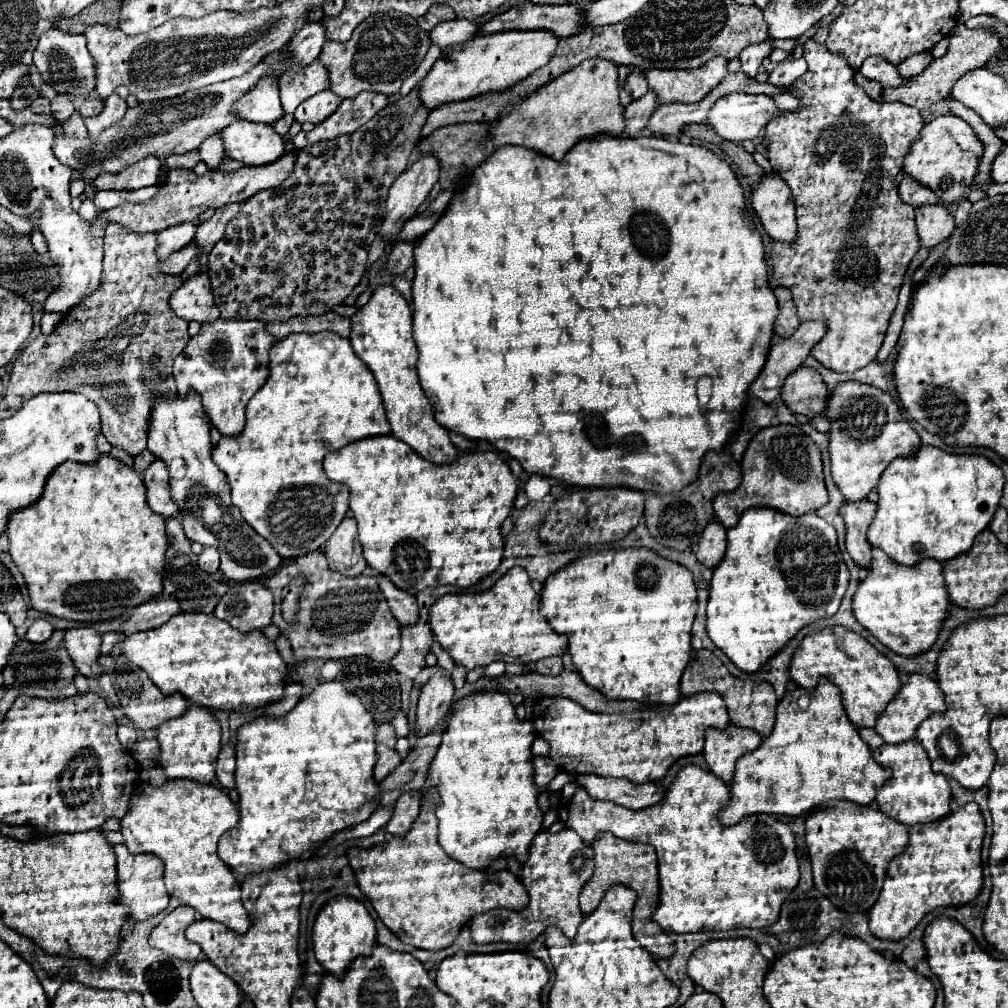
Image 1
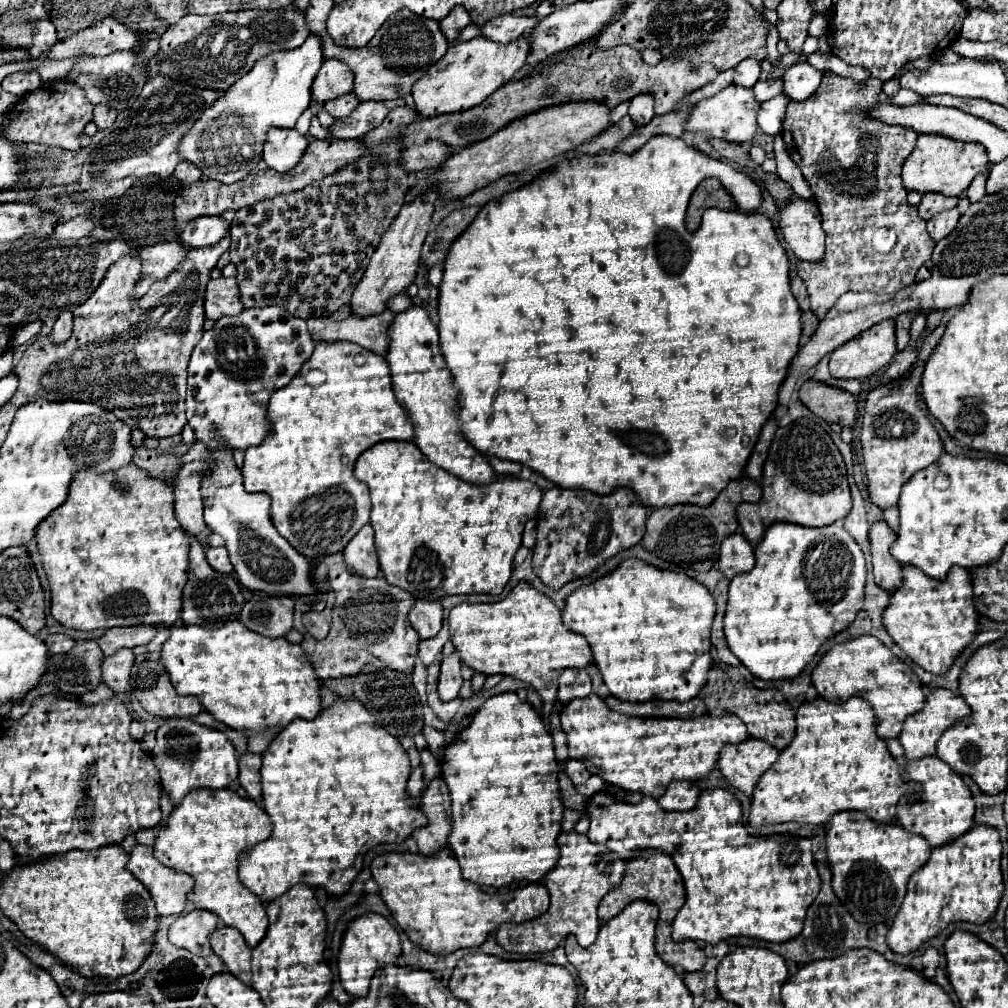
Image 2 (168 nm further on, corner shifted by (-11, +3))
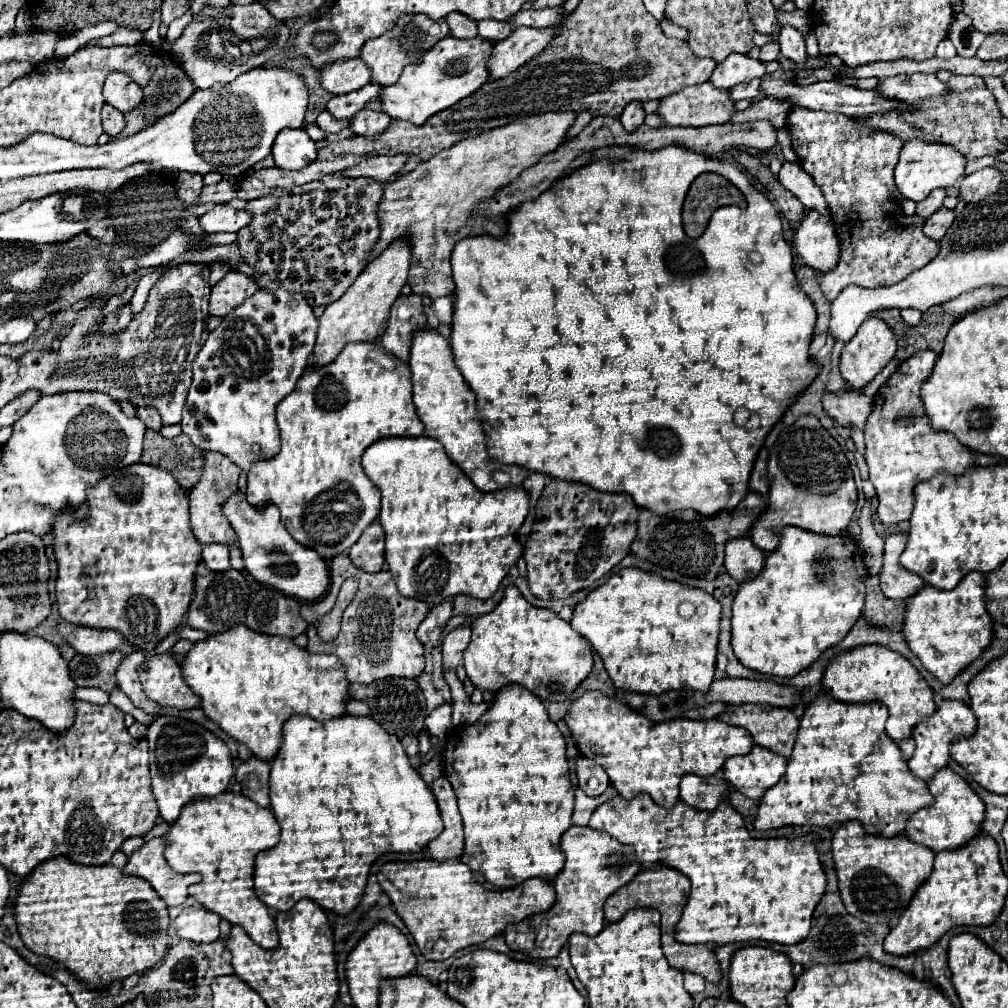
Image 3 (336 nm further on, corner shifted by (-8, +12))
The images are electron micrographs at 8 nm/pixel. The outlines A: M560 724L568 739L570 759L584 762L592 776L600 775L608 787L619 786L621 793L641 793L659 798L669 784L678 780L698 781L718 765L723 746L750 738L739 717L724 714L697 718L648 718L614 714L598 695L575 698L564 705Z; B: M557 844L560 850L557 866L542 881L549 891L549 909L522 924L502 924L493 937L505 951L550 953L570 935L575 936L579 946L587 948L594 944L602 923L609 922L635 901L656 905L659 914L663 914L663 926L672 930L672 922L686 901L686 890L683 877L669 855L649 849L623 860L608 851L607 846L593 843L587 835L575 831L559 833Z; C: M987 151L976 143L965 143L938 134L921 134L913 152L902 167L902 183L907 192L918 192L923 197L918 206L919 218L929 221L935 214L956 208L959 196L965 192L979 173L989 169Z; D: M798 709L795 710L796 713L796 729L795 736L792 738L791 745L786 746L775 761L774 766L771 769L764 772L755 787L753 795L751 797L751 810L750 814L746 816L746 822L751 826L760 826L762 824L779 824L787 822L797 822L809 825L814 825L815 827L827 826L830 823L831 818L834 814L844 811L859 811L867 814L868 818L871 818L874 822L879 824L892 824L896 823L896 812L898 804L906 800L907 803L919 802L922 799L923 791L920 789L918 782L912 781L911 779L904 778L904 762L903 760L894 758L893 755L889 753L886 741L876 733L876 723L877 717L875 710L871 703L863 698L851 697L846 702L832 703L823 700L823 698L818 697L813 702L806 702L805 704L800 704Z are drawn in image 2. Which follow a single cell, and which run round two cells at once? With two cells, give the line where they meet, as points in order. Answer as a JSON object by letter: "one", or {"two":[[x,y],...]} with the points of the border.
{"A":"one","B":{"two":[[626,860],[622,879],[600,900],[597,906],[597,914],[602,922]]},"C":{"two":[[922,194],[938,192],[956,197]]},"D":"one"}

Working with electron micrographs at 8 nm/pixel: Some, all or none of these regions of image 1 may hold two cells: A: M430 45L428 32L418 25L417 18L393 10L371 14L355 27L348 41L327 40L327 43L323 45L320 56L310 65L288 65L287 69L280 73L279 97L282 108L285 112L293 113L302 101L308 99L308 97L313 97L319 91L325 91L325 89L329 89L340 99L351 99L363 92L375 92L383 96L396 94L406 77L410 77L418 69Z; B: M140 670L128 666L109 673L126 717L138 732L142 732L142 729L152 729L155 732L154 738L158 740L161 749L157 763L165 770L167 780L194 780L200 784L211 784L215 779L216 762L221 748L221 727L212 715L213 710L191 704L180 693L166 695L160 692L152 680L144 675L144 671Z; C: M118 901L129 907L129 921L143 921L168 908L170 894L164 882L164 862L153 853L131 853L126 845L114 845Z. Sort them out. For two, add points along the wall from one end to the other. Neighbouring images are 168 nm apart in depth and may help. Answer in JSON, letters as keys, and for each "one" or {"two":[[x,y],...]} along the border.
{"A":{"two":[[317,59],[327,71],[329,88]]},"B":{"two":[[190,703],[180,716],[165,720],[155,731]]},"C":"one"}

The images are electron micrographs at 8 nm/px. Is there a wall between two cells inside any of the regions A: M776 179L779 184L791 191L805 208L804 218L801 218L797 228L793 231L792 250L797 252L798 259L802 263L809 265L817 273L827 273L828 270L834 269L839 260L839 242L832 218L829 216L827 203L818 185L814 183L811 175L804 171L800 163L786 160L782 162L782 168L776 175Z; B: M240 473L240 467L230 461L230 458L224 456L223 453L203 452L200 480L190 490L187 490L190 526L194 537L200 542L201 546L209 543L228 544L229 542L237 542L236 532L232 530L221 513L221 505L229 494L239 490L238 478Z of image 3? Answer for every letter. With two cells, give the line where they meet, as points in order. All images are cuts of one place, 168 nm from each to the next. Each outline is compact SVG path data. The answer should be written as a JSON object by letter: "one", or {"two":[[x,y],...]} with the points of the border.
{"A":{"two":[[805,210],[813,208],[829,216]]},"B":"one"}

